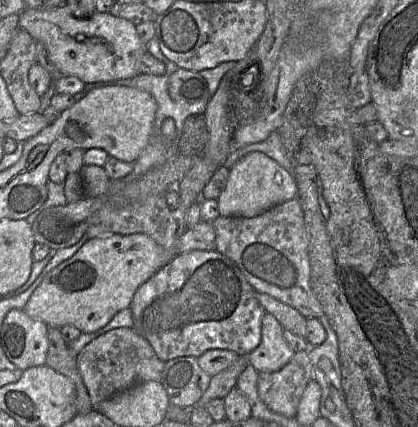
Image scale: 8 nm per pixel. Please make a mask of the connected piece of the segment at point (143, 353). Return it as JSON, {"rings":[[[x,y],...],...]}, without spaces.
{"rings":[[[116,328],[90,341],[76,355],[77,367],[95,408],[101,401],[146,381],[161,381],[164,362],[132,328]]]}

